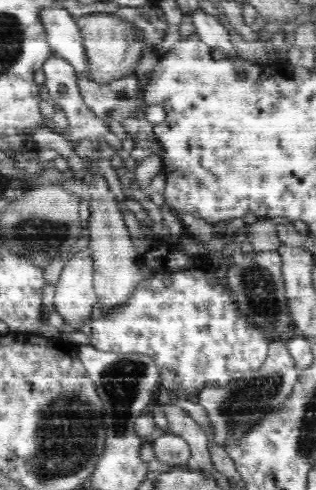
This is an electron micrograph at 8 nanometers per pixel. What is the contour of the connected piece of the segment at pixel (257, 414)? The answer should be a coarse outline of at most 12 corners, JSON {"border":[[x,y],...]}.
{"border":[[285,339],[262,366],[199,396],[226,446],[285,402],[299,379]]}

